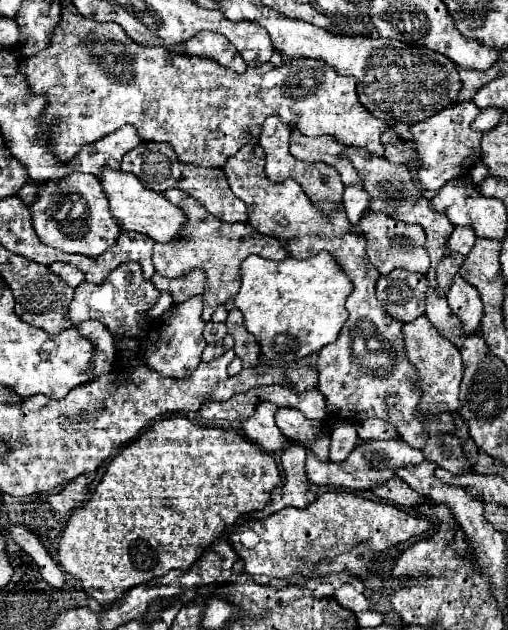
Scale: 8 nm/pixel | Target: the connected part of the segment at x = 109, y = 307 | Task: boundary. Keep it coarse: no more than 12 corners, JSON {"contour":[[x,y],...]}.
{"contour":[[139,263],[113,269],[105,283],[81,283],[69,319],[101,321],[119,365],[143,363],[147,311],[159,291]]}

